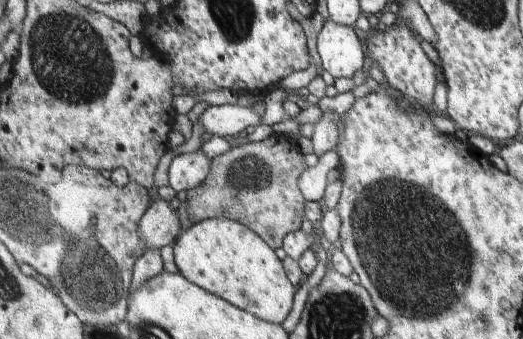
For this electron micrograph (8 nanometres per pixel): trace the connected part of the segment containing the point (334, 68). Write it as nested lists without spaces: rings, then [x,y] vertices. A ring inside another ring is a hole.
[[[329,19],[320,32],[318,49],[323,66],[337,79],[353,79],[370,63],[357,29],[333,19]]]

